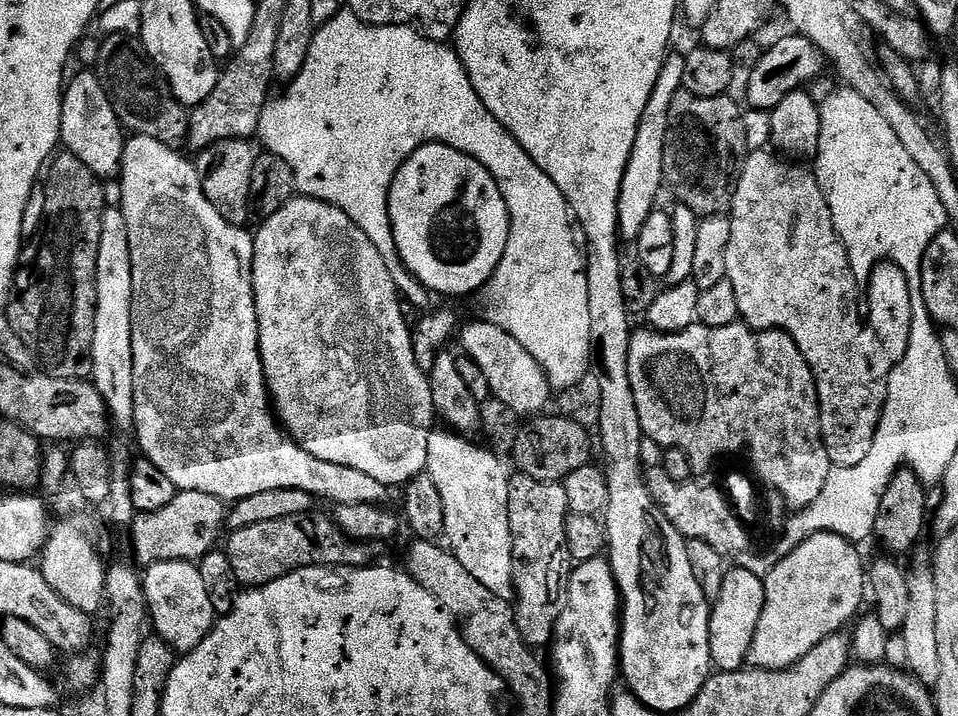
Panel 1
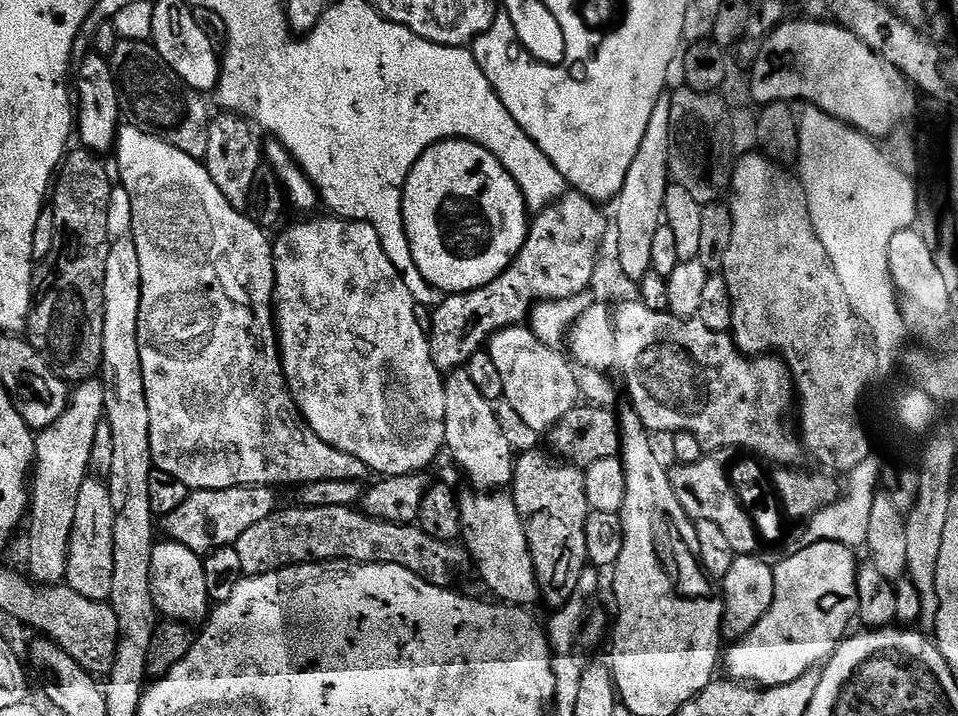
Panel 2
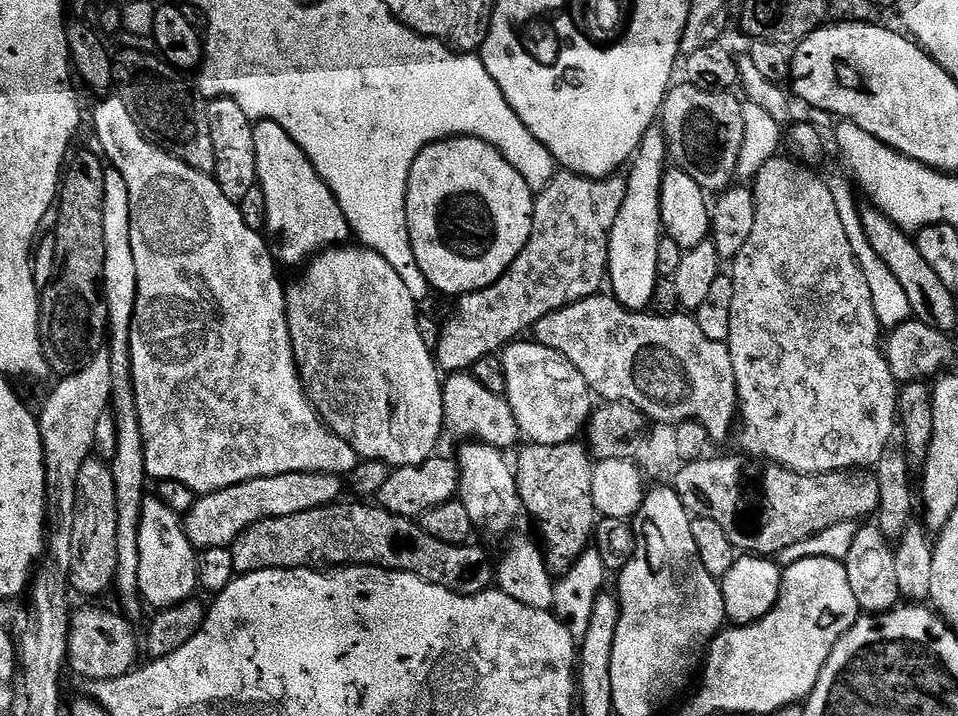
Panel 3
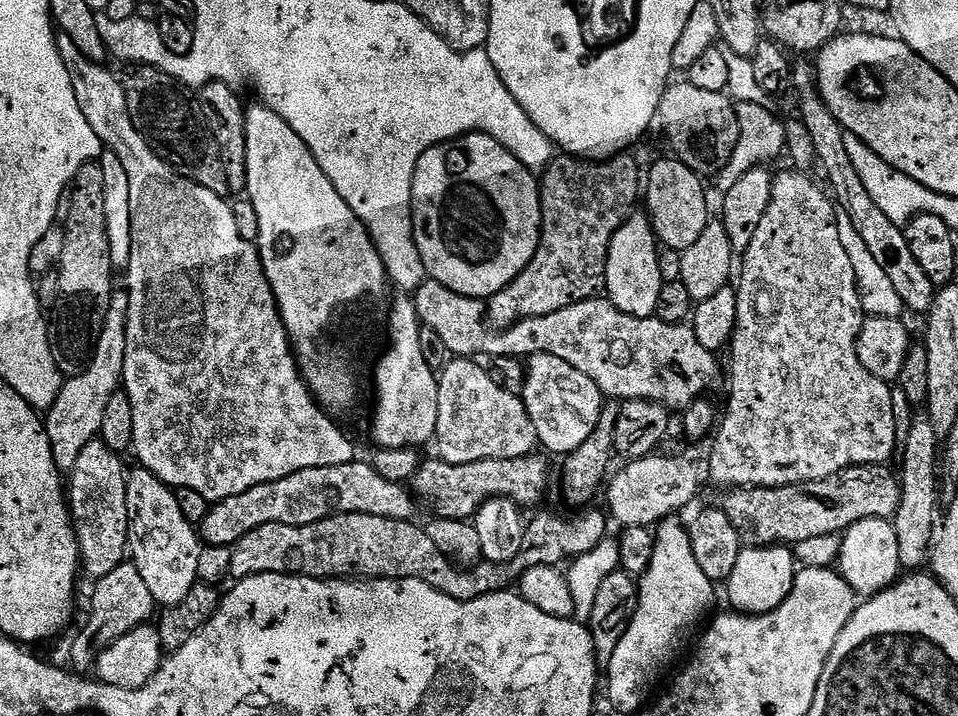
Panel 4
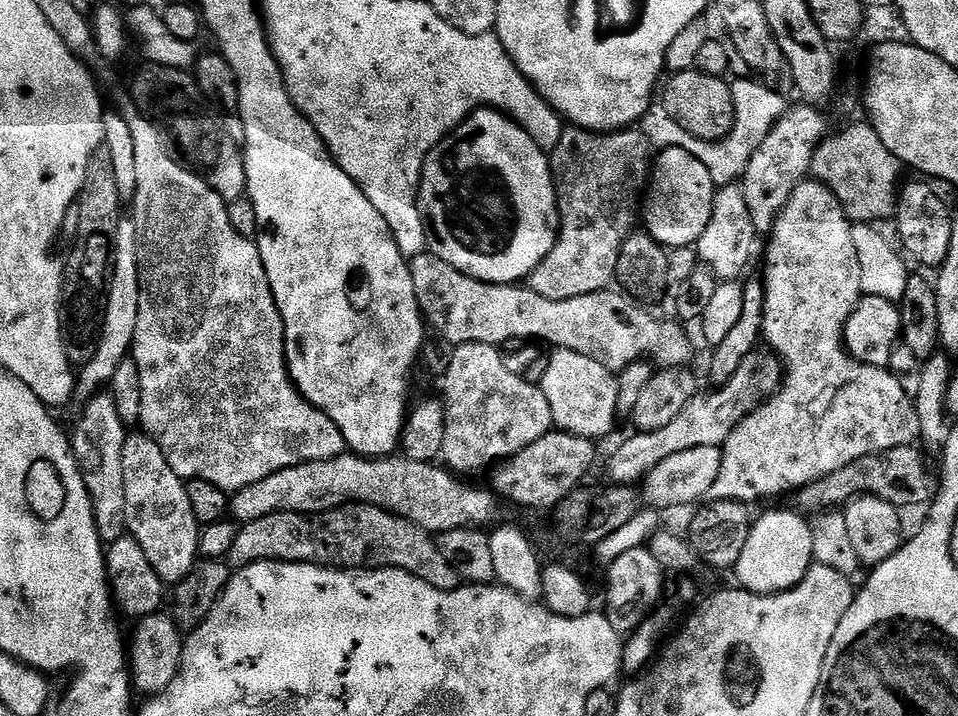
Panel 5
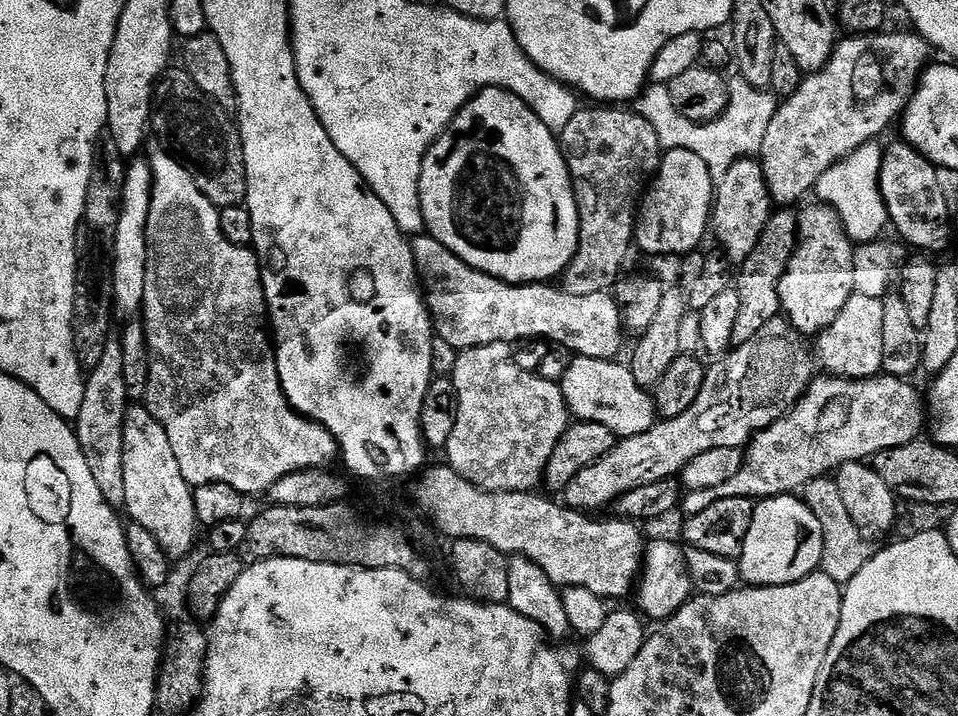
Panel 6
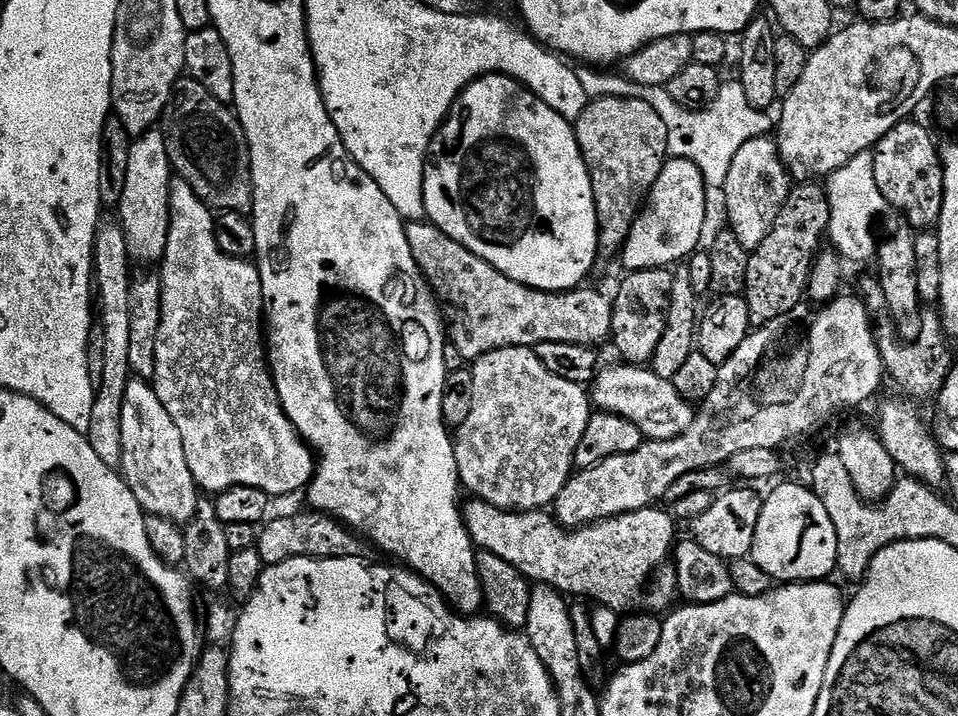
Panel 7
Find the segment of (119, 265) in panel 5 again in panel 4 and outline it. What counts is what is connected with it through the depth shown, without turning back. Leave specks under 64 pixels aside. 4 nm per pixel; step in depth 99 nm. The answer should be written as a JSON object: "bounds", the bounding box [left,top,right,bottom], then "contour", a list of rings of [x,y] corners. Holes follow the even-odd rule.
{"bounds":[46,291,127,474],"contour":[[[113,291],[110,310],[106,310],[106,322],[96,338],[90,359],[83,365],[85,368],[77,376],[72,376],[69,380],[67,377],[61,383],[60,393],[52,407],[47,409],[46,431],[50,438],[50,446],[54,450],[54,460],[61,473],[70,474],[74,470],[74,462],[78,462],[78,454],[82,454],[85,446],[99,433],[102,414],[106,414],[106,402],[110,402],[112,395],[121,387],[126,362],[127,325],[127,291]]]}

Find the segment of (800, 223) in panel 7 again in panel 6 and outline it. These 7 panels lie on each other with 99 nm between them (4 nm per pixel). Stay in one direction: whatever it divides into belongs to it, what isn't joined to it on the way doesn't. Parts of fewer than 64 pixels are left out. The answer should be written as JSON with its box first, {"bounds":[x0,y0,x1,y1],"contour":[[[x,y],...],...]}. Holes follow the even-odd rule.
{"bounds":[731,208,799,347],"contour":[[[790,208],[777,209],[766,224],[753,253],[738,266],[734,278],[734,291],[738,294],[738,313],[731,342],[733,347],[745,345],[762,330],[767,321],[779,317],[780,280],[788,268],[789,260],[799,233],[799,215]]]}

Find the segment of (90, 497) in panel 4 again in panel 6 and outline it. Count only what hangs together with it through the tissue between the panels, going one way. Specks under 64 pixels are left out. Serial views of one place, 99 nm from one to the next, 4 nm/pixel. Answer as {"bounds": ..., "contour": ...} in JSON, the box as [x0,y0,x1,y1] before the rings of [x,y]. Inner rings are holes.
{"bounds":[74,338,129,510],"contour":[[[112,338],[109,339],[102,354],[102,362],[98,362],[98,366],[94,366],[94,370],[87,373],[82,410],[78,410],[74,427],[78,442],[82,446],[82,454],[86,454],[86,462],[90,462],[94,482],[98,482],[98,490],[102,490],[106,502],[110,502],[117,510],[123,509],[126,498],[122,454],[124,453],[124,415],[128,413],[129,407],[126,382],[122,378],[122,346],[119,339]]]}

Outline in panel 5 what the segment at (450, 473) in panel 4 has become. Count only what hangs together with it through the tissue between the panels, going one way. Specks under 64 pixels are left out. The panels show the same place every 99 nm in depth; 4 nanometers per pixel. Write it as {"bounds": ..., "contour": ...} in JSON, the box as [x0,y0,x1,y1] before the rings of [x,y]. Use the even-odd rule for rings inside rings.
{"bounds":[491,430,596,512],"contour":[[[553,430],[547,432],[542,438],[538,438],[538,442],[530,442],[530,446],[526,447],[516,456],[501,461],[491,473],[492,484],[491,489],[496,494],[524,507],[533,508],[536,512],[544,512],[547,510],[555,510],[560,503],[577,488],[585,483],[584,480],[588,476],[588,471],[592,468],[592,463],[596,460],[596,448],[591,439],[580,437],[578,434],[566,433],[564,431]]]}

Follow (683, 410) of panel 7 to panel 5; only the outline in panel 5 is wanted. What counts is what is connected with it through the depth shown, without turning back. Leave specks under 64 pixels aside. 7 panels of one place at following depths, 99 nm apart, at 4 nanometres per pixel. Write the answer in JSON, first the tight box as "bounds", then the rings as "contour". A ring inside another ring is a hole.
{"bounds":[541,348,619,439],"contour":[[[565,348],[555,349],[549,355],[546,374],[541,388],[550,403],[553,425],[566,433],[578,434],[588,439],[596,438],[599,432],[610,431],[619,412],[617,375],[592,358]]]}

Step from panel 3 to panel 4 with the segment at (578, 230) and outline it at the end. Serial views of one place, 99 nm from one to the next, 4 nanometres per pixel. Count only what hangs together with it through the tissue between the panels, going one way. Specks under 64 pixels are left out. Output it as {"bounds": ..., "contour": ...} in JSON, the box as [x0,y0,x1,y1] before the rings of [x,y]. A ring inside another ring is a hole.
{"bounds":[494,154,642,322],"contour":[[[560,154],[542,172],[540,205],[542,226],[540,245],[530,262],[500,292],[494,303],[500,307],[500,316],[507,322],[525,316],[545,316],[560,308],[593,297],[592,292],[604,283],[606,262],[612,236],[633,215],[636,199],[642,196],[642,172],[640,164],[629,154],[613,154],[607,158],[581,158],[575,154]]]}

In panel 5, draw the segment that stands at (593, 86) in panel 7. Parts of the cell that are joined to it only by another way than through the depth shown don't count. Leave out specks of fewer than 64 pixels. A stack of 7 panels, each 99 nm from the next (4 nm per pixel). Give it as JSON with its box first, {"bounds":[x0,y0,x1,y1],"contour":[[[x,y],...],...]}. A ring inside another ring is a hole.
{"bounds":[640,77,788,187],"contour":[[[739,77],[731,85],[731,96],[735,104],[735,122],[728,135],[718,141],[695,139],[683,130],[678,122],[669,115],[667,108],[654,104],[640,121],[640,131],[647,138],[653,149],[661,150],[679,147],[698,158],[710,172],[715,187],[729,187],[741,179],[754,151],[766,140],[767,134],[788,109],[787,97],[772,92],[765,83],[753,78]]]}

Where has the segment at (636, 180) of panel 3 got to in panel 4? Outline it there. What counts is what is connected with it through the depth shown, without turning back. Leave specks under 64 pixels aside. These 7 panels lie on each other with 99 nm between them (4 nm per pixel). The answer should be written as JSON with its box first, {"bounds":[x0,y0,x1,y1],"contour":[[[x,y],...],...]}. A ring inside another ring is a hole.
{"bounds":[603,214,666,317],"contour":[[[633,214],[614,233],[608,251],[603,287],[616,307],[636,317],[650,317],[659,309],[662,286],[666,279],[660,262],[661,245],[656,245],[653,221],[647,215]]]}

